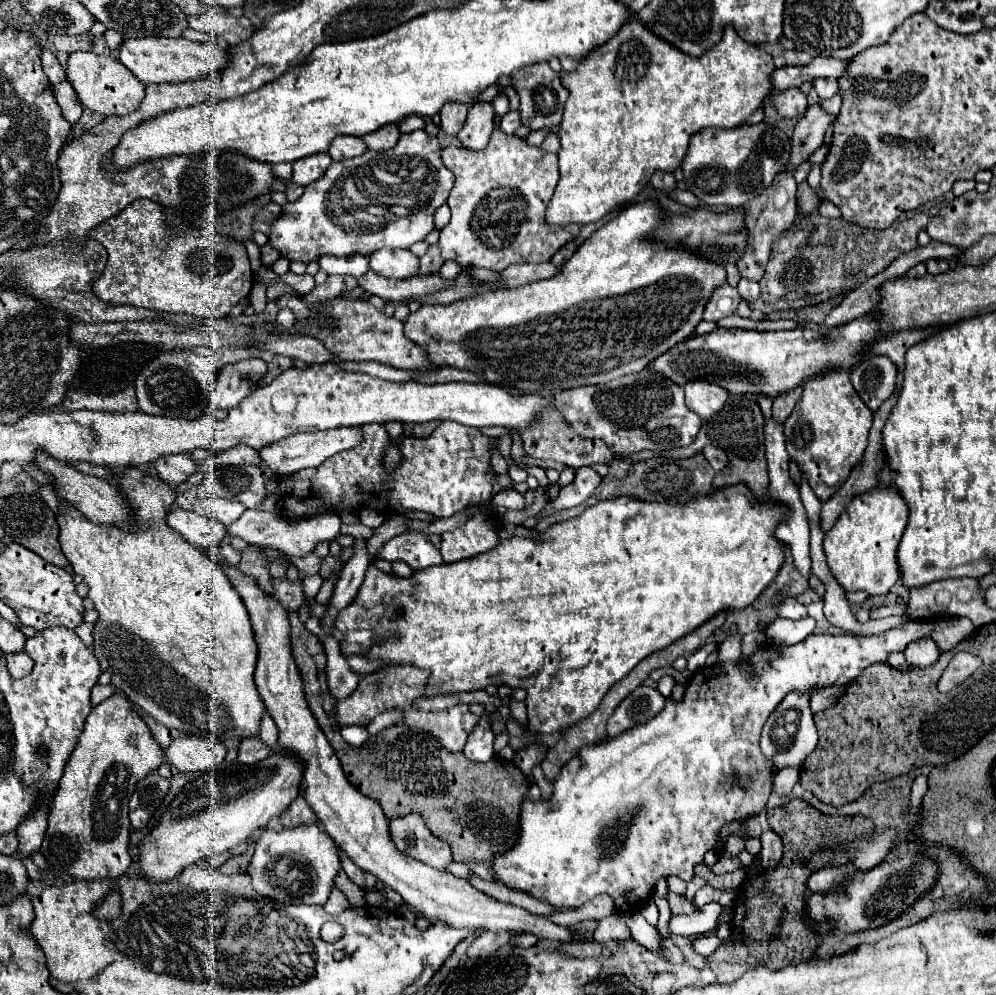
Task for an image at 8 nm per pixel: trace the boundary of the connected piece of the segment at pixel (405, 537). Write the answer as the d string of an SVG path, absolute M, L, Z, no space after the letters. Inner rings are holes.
M414 531L396 535L394 539L390 539L380 549L378 555L390 563L392 561L404 561L410 567L414 567L414 571L422 571L426 567L442 563L440 551L426 537L422 537Z

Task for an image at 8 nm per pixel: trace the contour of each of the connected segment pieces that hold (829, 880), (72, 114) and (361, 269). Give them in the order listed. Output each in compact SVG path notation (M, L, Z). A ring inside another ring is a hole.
M840 867L840 869L820 869L816 873L812 873L806 881L806 887L810 891L826 891L834 885L838 885L844 877L848 877L850 873L856 873L854 867Z
M62 81L58 87L54 87L54 99L62 109L62 117L70 123L76 123L82 115L82 105L76 99L76 93L68 81Z
M322 255L318 259L318 265L326 275L350 275L356 279L370 269L368 259L364 255L344 255L344 257Z

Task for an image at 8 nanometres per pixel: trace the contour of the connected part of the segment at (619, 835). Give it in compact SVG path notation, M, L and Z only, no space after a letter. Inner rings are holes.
M936 617L936 619L922 619L922 621L910 621L906 625L888 629L880 635L808 635L804 641L796 643L796 645L774 645L774 643L764 643L758 651L754 651L752 655L740 655L738 661L724 661L724 663L716 663L712 667L702 667L700 671L696 671L690 679L690 683L686 685L684 697L680 701L674 699L666 699L664 709L652 717L648 723L636 725L628 731L624 731L622 735L616 737L606 737L594 745L586 745L578 751L578 755L574 755L568 763L564 763L564 767L560 769L558 777L554 779L554 789L552 789L552 797L550 799L540 799L540 801L532 801L528 795L524 795L522 799L522 807L520 807L520 835L518 841L514 843L514 847L506 853L498 853L496 859L492 861L492 873L494 873L494 881L506 885L508 889L516 889L516 891L526 891L532 897L556 907L556 909L578 909L582 907L586 901L594 899L596 895L608 895L614 901L616 911L620 913L628 913L628 911L638 911L642 909L652 895L652 889L656 887L656 883L664 877L676 875L684 881L690 881L694 877L694 865L704 861L706 851L716 847L716 839L720 835L720 829L730 823L730 821L740 821L746 817L754 817L758 815L772 792L772 775L774 775L774 765L768 763L768 759L762 755L758 739L760 739L760 731L762 725L766 723L766 719L770 717L770 713L776 709L776 705L786 697L786 693L794 691L794 689L814 689L814 687L826 687L826 685L842 685L846 687L850 681L854 681L868 665L874 663L884 663L888 659L888 655L892 651L904 651L912 641L930 637L936 641L936 645L940 647L940 651L950 651L952 647L956 647L960 641L970 639L972 635L976 635L978 627L966 619L966 617Z

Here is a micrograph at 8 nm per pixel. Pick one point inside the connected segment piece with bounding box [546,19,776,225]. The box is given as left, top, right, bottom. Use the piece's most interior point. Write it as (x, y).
(635, 101)

